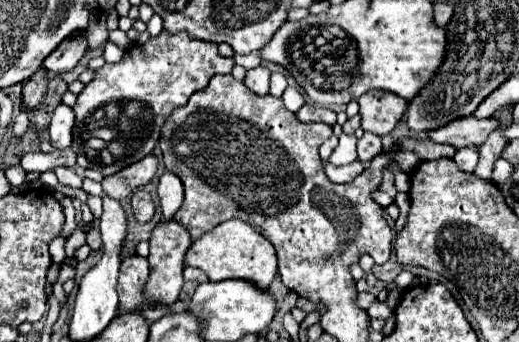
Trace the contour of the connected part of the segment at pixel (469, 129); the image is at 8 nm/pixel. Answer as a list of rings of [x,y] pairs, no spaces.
[[[461,117],[461,121],[451,121],[441,129],[431,129],[427,135],[437,143],[463,149],[463,147],[481,147],[493,129],[495,129],[495,121],[491,119]]]

